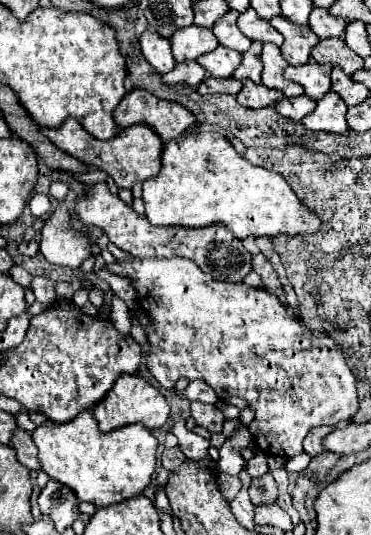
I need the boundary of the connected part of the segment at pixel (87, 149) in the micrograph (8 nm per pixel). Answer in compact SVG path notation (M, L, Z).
M67 119L63 127L59 129L43 127L43 135L49 137L61 151L77 157L85 165L93 165L105 171L109 177L113 177L117 187L123 187L123 189L131 189L135 183L143 183L151 177L157 177L161 169L161 153L165 143L159 141L159 137L155 137L155 129L147 129L147 125L133 125L131 129L121 129L117 137L109 141L101 141L91 137L83 129L83 125L79 125L79 121Z

